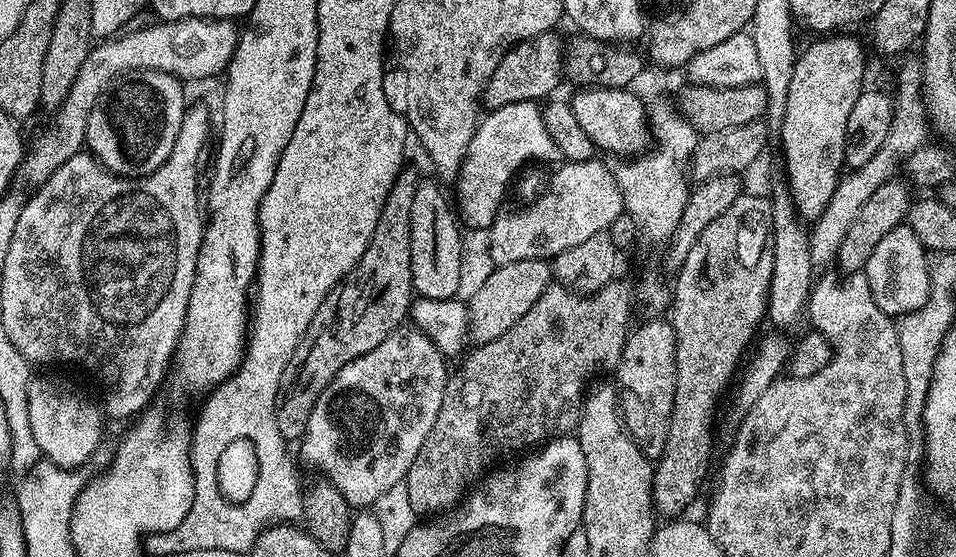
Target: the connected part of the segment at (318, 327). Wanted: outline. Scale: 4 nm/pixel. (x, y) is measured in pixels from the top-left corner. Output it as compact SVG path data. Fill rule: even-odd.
M401 170L382 214L378 214L378 226L368 243L362 258L346 274L330 294L318 306L318 314L310 322L304 337L292 355L282 381L282 395L276 405L278 430L289 442L299 441L306 430L310 410L326 390L326 386L354 358L362 358L378 342L397 331L403 320L409 319L414 299L412 287L412 263L410 262L410 202L414 202L414 190L420 183L421 173Z

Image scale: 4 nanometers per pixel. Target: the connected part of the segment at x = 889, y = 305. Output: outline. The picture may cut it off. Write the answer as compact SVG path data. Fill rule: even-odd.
M907 227L895 228L873 250L866 265L866 275L878 306L886 315L899 318L908 312L916 312L926 303L931 292L932 274L930 256L924 244Z

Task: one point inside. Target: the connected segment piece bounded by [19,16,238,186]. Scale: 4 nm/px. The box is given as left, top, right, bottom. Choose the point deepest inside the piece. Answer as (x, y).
(195, 48)

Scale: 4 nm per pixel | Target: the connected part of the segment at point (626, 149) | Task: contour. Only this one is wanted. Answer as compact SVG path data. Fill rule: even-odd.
M584 86L577 92L580 93L570 100L574 116L600 152L617 152L617 157L632 158L649 147L650 125L646 104L632 90Z

